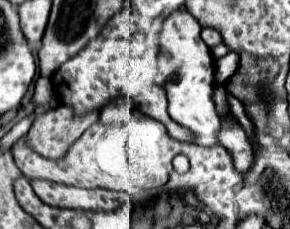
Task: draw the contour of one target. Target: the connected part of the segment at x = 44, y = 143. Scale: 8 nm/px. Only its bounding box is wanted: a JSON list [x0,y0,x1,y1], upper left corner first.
[25,105,97,160]

